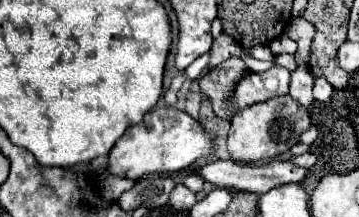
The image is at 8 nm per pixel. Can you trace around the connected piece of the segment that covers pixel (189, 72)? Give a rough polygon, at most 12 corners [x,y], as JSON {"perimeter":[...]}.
{"perimeter":[[209,54],[197,60],[183,72],[185,78],[197,80],[207,66]]}

